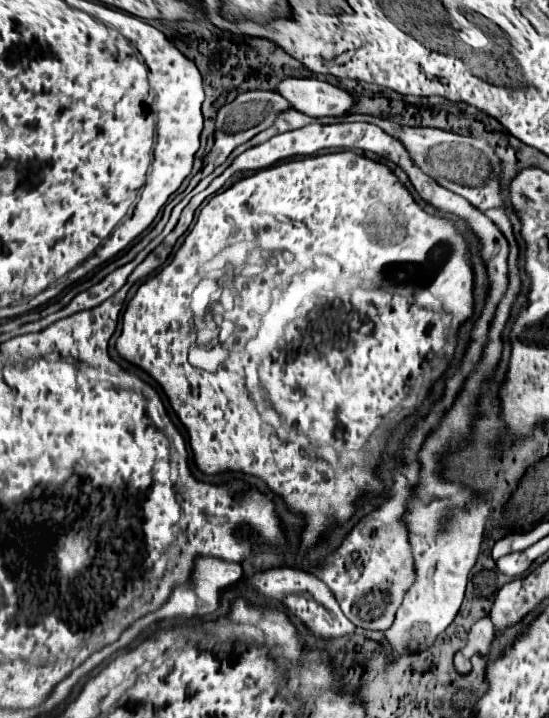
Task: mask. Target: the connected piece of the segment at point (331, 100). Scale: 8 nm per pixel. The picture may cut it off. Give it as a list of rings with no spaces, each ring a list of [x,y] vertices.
[[[287,78],[277,86],[277,92],[285,96],[295,110],[313,118],[337,118],[355,106],[353,94],[317,78]]]

